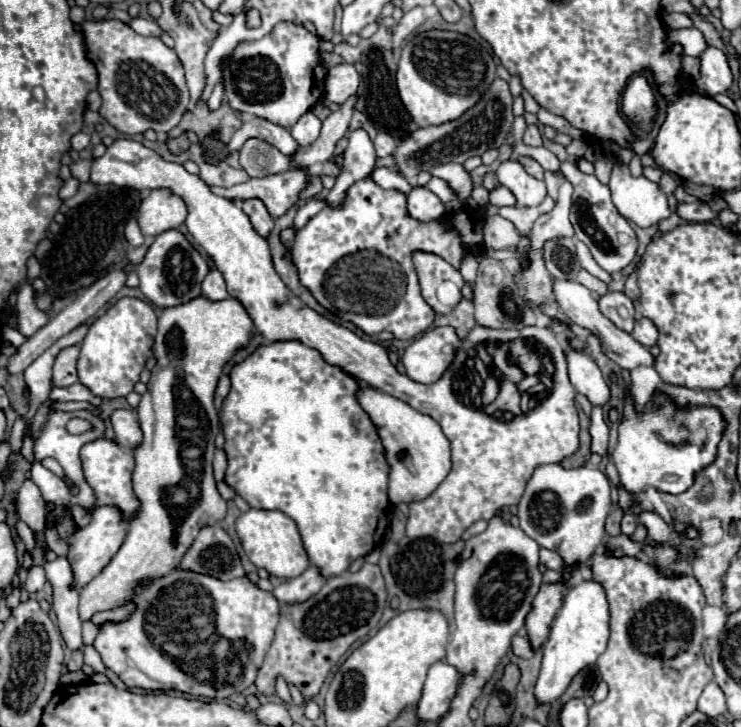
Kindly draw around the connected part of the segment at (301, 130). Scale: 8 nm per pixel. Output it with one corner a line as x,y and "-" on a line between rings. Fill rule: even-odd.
307,112
299,118
299,122
291,128
291,136
297,140
299,146
309,146
319,138
321,132
321,120
313,114

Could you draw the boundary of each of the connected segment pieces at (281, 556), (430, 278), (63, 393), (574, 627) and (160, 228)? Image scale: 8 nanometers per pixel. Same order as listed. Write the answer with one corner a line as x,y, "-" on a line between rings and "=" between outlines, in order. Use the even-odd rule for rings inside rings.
251,508
249,512
245,512
237,518
235,528
237,528
241,546
247,554
247,558
257,568
265,568
271,576
277,576
281,580
297,578
311,564
307,558
307,552
303,548
303,540
299,536
297,524
279,510
253,510
=
415,252
413,254
413,262
419,274
419,284
421,284
421,294
425,298
425,302
435,310
437,316
441,314
449,314
453,308
451,306
443,306
437,298
437,288
443,282
451,282
455,284
459,290
463,288
463,278
461,274
447,264
443,258
435,256
435,254
425,254
425,252
=
81,382
77,384
71,384
67,388
53,388
51,394
49,394
51,400
57,400
57,402
89,402
93,406
101,404
101,398
95,396
87,386
83,386
=
583,580
565,594
563,608
555,616
549,640
543,646
543,662
535,686
537,700
555,702
565,692
573,676
585,666
593,664
597,656
607,648
607,638
609,638
609,602
605,590
595,580
=
151,190
141,202
139,226
145,236
157,236
165,230
179,228
187,218
187,206
171,190

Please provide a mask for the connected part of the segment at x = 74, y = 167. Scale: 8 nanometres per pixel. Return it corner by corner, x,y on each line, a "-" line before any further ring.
89,158
89,160
77,160
77,162
71,164
71,172
73,172
75,178
79,178
79,182
89,182
91,162
93,162
93,158

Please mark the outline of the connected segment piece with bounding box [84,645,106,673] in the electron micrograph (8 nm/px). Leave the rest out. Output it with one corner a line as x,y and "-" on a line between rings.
93,645
84,646
84,662
95,670
104,669
104,671
97,672
104,673
106,670
99,653
95,650

